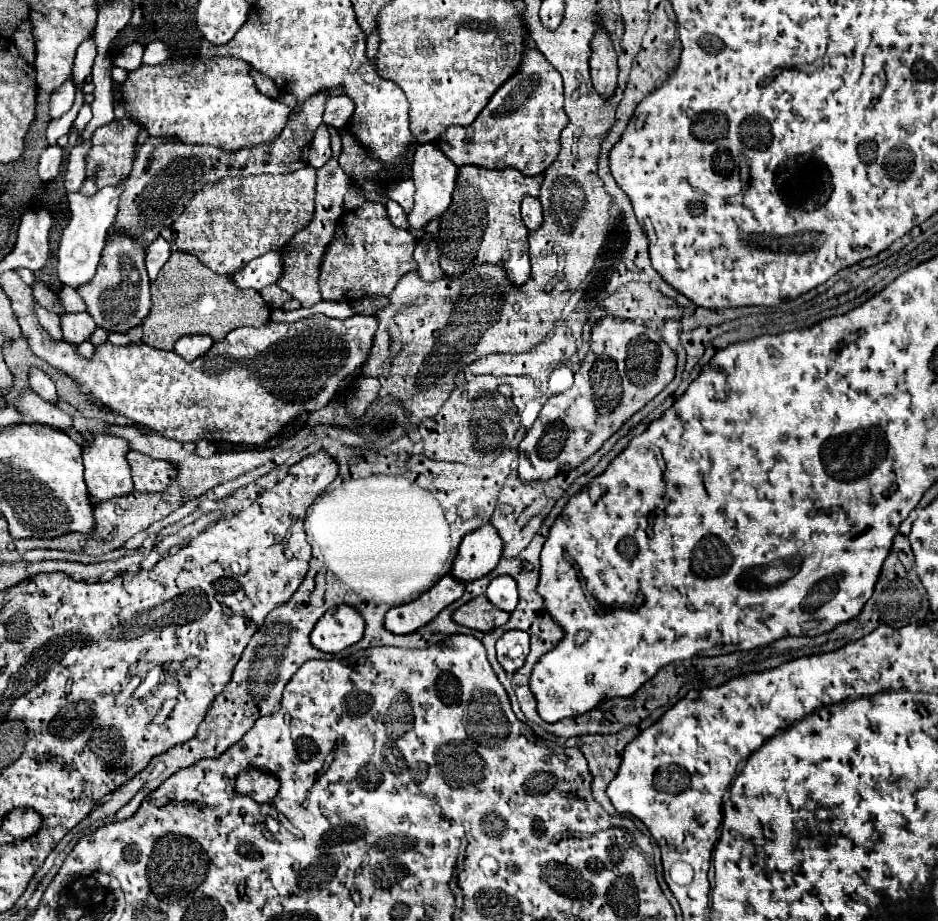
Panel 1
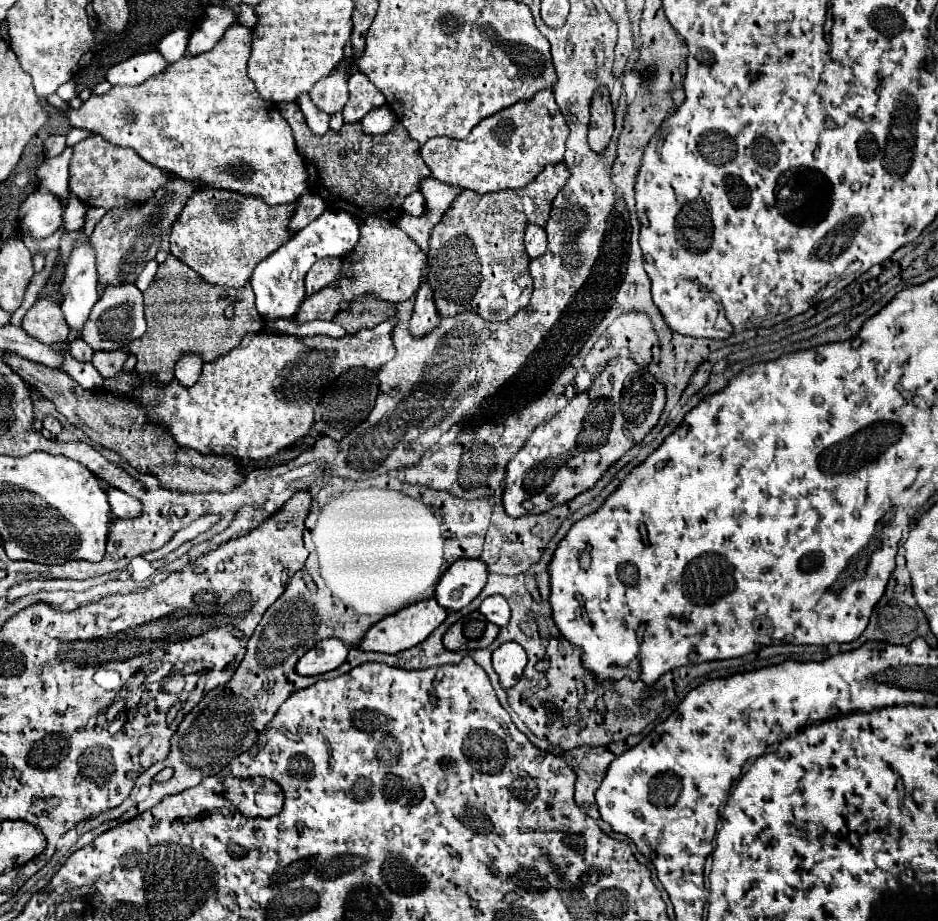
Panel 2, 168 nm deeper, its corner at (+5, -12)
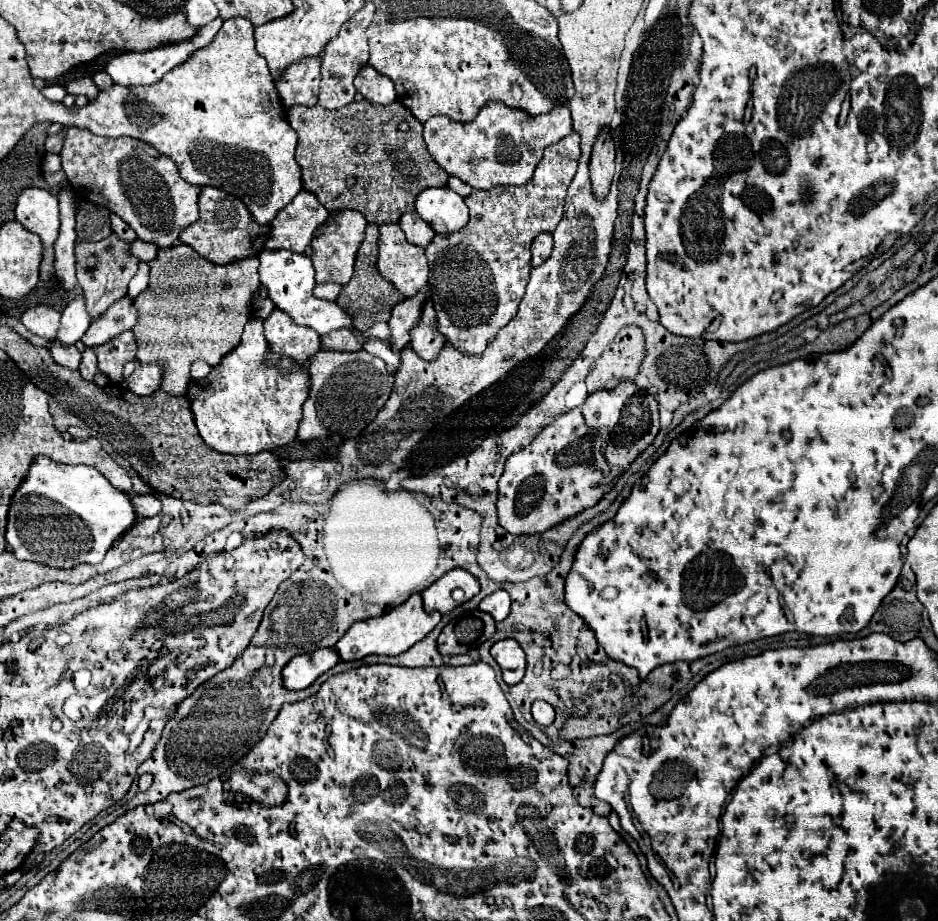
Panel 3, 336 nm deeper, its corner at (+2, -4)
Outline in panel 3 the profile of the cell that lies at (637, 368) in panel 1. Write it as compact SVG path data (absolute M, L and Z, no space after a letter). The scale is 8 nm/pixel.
M618 382L612 390L602 388L592 392L582 406L556 416L526 448L506 460L504 474L498 482L500 526L512 534L536 534L594 506L612 490L616 478L630 466L630 462L652 444L658 430L658 400L648 392L642 394L634 382Z

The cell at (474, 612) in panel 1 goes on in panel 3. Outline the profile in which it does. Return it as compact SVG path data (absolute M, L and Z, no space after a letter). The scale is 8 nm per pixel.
M470 610L460 618L448 622L438 636L440 654L466 654L490 640L496 632L496 622L488 612Z

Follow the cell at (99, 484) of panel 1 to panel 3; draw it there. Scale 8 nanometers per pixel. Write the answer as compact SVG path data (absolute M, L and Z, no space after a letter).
M134 494L134 496L130 496L130 502L140 518L154 516L160 512L160 502L152 494Z

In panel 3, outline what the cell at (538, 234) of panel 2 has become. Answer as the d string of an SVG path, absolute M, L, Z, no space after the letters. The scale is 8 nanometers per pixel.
M540 232L532 242L532 266L540 266L552 252L552 234Z

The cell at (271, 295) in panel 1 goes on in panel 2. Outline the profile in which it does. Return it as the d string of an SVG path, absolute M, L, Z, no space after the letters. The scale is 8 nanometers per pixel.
M321 258L321 260L317 260L305 276L307 296L315 294L321 288L337 286L339 276L341 276L341 266L343 266L341 258Z

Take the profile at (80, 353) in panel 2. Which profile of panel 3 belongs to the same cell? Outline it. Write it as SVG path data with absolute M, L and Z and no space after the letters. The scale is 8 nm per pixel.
M84 348L82 360L80 360L80 374L82 374L86 380L92 380L96 372L98 372L98 366L96 366L96 354L94 354L92 348Z

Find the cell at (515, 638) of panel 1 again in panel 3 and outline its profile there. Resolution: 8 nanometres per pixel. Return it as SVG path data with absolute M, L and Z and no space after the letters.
M512 638L508 640L498 640L490 648L490 654L502 668L502 678L508 686L518 684L524 678L526 672L526 654L520 648L520 644Z

